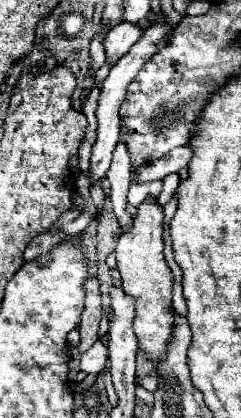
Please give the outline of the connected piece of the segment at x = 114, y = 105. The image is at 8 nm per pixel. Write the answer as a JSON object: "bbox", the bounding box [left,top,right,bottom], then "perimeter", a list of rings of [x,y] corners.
{"bbox":[90,17,168,183],"perimeter":[[[160,17],[158,23],[154,23],[152,27],[148,27],[148,29],[144,31],[144,35],[140,37],[140,41],[134,43],[134,45],[130,47],[130,51],[118,59],[118,63],[110,69],[110,75],[108,75],[108,77],[104,79],[104,83],[102,83],[100,97],[98,97],[98,109],[96,109],[96,117],[98,117],[96,135],[98,135],[98,139],[96,139],[96,143],[94,143],[94,147],[92,147],[92,157],[90,157],[90,181],[92,181],[92,183],[98,181],[98,179],[102,179],[102,177],[106,175],[108,167],[110,167],[112,153],[114,153],[114,147],[116,147],[118,135],[120,135],[120,115],[118,115],[118,111],[120,111],[120,105],[122,105],[122,101],[124,101],[126,87],[128,87],[128,83],[132,83],[132,79],[138,75],[138,71],[142,69],[142,65],[158,51],[158,49],[156,49],[156,43],[164,37],[166,31],[168,31],[166,21],[164,21],[164,17]]]}

